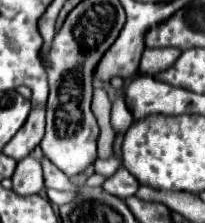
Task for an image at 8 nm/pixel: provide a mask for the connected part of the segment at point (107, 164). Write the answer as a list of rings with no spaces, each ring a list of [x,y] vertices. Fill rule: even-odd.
[[[112,153],[112,157],[108,157],[108,159],[96,159],[94,169],[96,169],[96,173],[102,173],[102,175],[110,177],[112,173],[116,173],[120,169],[120,165],[122,165],[120,157],[116,153]]]

